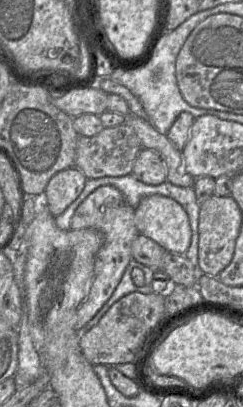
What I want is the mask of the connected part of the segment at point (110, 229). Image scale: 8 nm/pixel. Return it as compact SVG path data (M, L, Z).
M101 186L94 190L76 209L71 219L70 230L91 228L99 231L104 243L94 262L94 278L87 298L77 310L75 330L79 331L108 301L119 284L132 258L131 245L139 235L134 223L135 208L126 203L122 193L113 186Z

